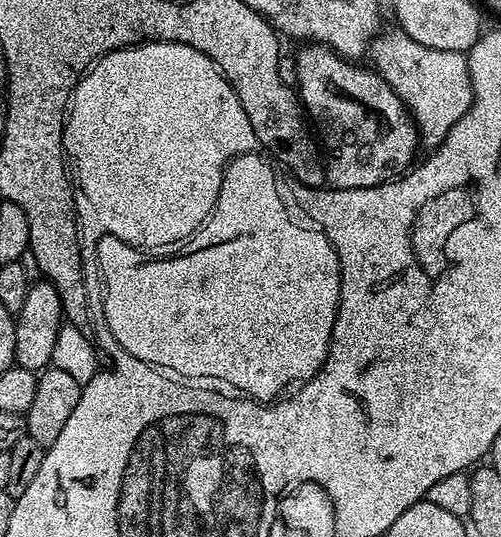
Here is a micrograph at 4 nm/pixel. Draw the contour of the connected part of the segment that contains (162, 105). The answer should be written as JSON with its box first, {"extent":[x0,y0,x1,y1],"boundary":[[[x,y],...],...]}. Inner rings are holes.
{"extent":[63,42,251,266],"boundary":[[[146,42],[132,48],[120,48],[102,56],[86,71],[85,75],[73,87],[73,99],[69,101],[65,118],[65,138],[63,151],[67,161],[68,171],[71,173],[71,183],[75,189],[77,202],[77,227],[81,238],[81,263],[86,266],[96,265],[97,243],[105,236],[119,238],[132,248],[142,250],[165,250],[170,246],[180,245],[189,239],[193,233],[198,232],[205,221],[213,213],[215,202],[219,198],[219,186],[223,182],[225,167],[237,156],[250,151],[251,144],[248,139],[228,140],[228,132],[245,132],[247,114],[243,106],[225,81],[224,74],[211,62],[207,54],[195,50],[186,44],[166,44],[164,42]]]}

